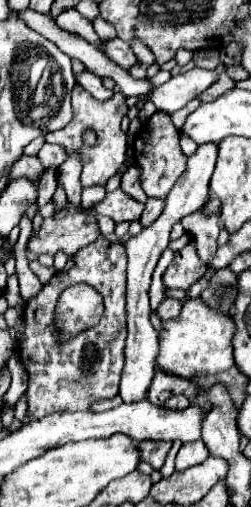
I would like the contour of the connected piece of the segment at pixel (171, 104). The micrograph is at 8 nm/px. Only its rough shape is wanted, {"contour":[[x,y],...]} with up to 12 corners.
{"contour":[[190,70],[150,92],[166,114],[184,108],[218,80],[214,70]]}

